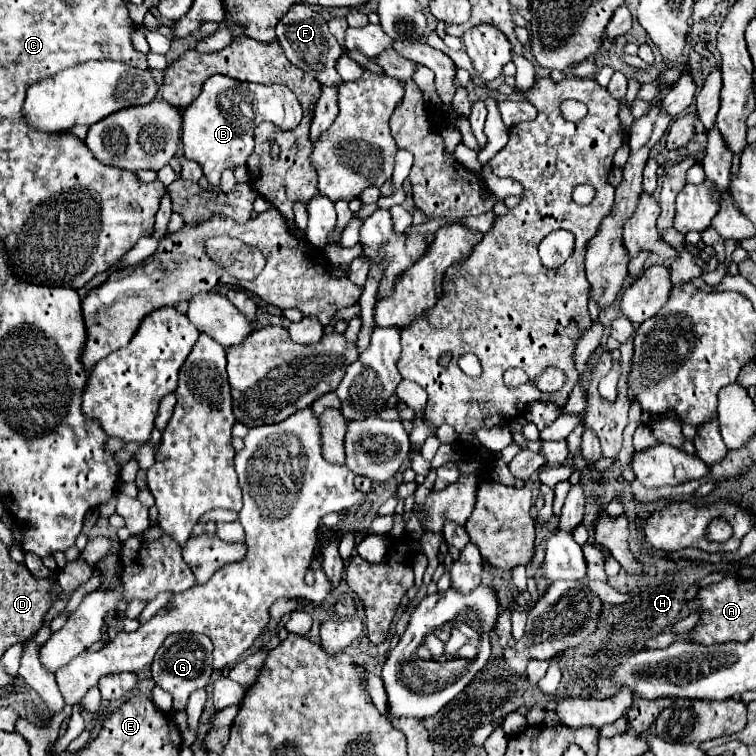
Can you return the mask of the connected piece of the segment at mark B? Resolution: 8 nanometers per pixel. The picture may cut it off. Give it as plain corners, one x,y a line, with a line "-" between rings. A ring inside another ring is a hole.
213,74
205,80
201,94
183,112
183,154
199,162
205,178
217,186
225,168
245,164
253,152
253,130
261,122
275,122
281,130
293,130
301,122
301,116
301,106
287,86
263,86

